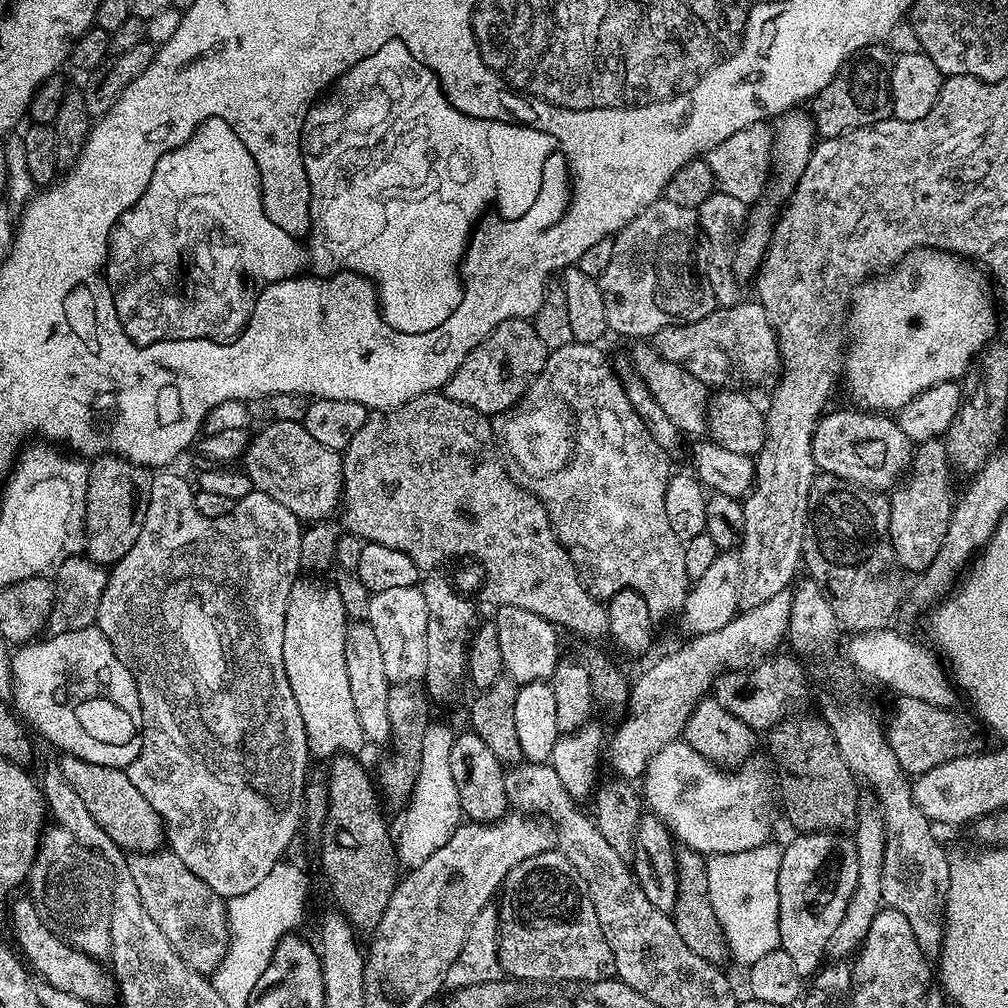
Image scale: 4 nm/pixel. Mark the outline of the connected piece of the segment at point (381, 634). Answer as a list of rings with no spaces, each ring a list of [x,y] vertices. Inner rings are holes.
[[[401,586],[371,593],[368,597],[366,623],[378,637],[382,650],[382,667],[392,684],[419,681],[426,670],[426,601],[420,586]]]

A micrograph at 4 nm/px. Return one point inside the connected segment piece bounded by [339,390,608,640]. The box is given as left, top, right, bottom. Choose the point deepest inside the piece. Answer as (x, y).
(422, 478)

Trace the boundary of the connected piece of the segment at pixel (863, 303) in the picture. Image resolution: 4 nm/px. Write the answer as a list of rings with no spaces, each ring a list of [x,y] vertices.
[[[917,248],[915,252],[908,253],[906,262],[901,263],[893,270],[883,273],[882,278],[869,278],[861,281],[855,291],[853,291],[850,301],[850,339],[846,344],[844,370],[842,373],[842,380],[848,383],[848,388],[852,391],[853,398],[860,403],[857,405],[864,410],[892,410],[888,408],[899,410],[905,408],[915,396],[922,394],[930,386],[941,384],[947,380],[959,381],[961,379],[959,376],[971,364],[973,367],[974,361],[983,352],[984,347],[991,344],[997,335],[995,303],[997,304],[997,301],[994,299],[994,288],[983,267],[973,266],[965,257],[955,252],[942,252],[938,248]]]

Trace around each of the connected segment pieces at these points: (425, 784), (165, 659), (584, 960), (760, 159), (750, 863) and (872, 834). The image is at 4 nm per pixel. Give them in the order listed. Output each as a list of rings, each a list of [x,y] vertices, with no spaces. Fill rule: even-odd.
[[[436,721],[429,723],[423,732],[422,754],[415,786],[412,787],[405,807],[400,830],[397,830],[394,838],[397,863],[403,869],[414,869],[423,864],[428,856],[432,856],[450,840],[450,836],[462,822],[463,812],[458,788],[450,767],[450,750],[453,748],[455,737],[455,731],[452,732],[448,725]]]
[[[160,470],[152,477],[150,502],[146,506],[142,534],[138,534],[138,542],[126,550],[123,558],[111,565],[108,581],[98,602],[95,627],[102,630],[118,662],[130,670],[138,686],[138,702],[142,706],[142,746],[138,758],[130,762],[126,769],[130,782],[134,782],[138,794],[142,794],[142,798],[146,798],[146,802],[150,802],[150,806],[154,806],[159,814],[166,833],[166,844],[171,852],[182,858],[188,869],[198,874],[198,878],[202,878],[210,890],[222,898],[231,898],[254,890],[254,886],[258,886],[258,882],[262,882],[262,878],[266,878],[266,874],[270,874],[270,870],[274,870],[274,866],[285,859],[284,851],[291,846],[292,839],[296,836],[296,827],[301,827],[302,824],[304,786],[309,775],[310,755],[306,728],[298,712],[293,691],[290,690],[282,658],[287,599],[290,598],[291,587],[302,572],[302,521],[290,514],[282,502],[274,502],[274,498],[255,490],[246,494],[246,498],[235,501],[230,514],[222,514],[222,518],[206,518],[198,514],[192,501],[193,485],[191,488],[178,473],[172,471],[176,470]]]
[[[547,850],[510,869],[498,892],[498,911],[505,977],[525,982],[585,980],[591,986],[616,976],[614,954],[594,914],[590,890],[563,852]]]
[[[759,120],[718,142],[706,154],[710,170],[719,191],[738,198],[738,202],[755,205],[768,188],[768,176],[774,172],[774,128],[771,123]]]
[[[769,842],[734,854],[709,856],[708,893],[722,922],[728,950],[733,961],[750,966],[780,946],[778,930],[778,866],[782,866],[782,848]]]
[[[864,810],[857,815],[854,843],[856,846],[856,865],[858,866],[858,886],[854,886],[850,906],[846,908],[846,914],[842,916],[842,922],[838,922],[838,930],[834,930],[834,934],[830,934],[830,942],[826,952],[832,958],[846,958],[859,949],[870,930],[870,922],[874,922],[874,918],[880,913],[884,904],[882,898],[884,818],[879,811],[867,812],[867,810]]]

